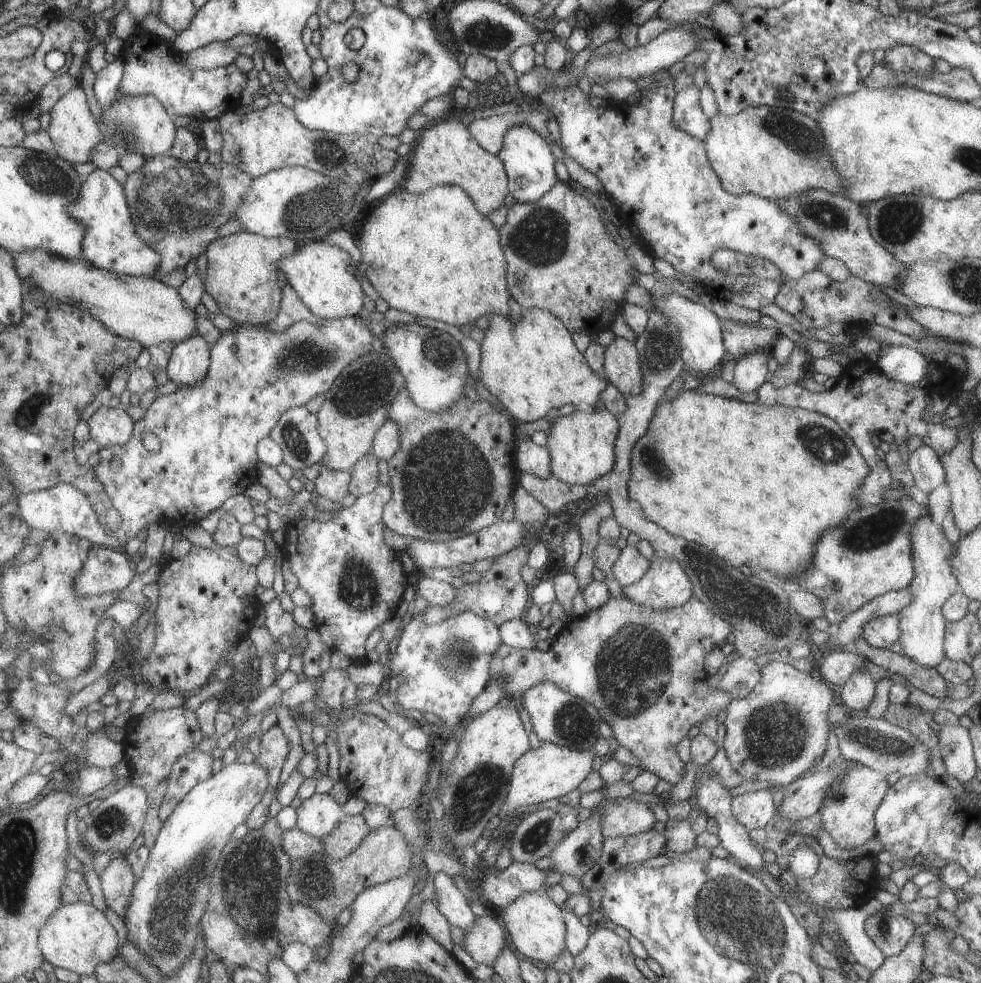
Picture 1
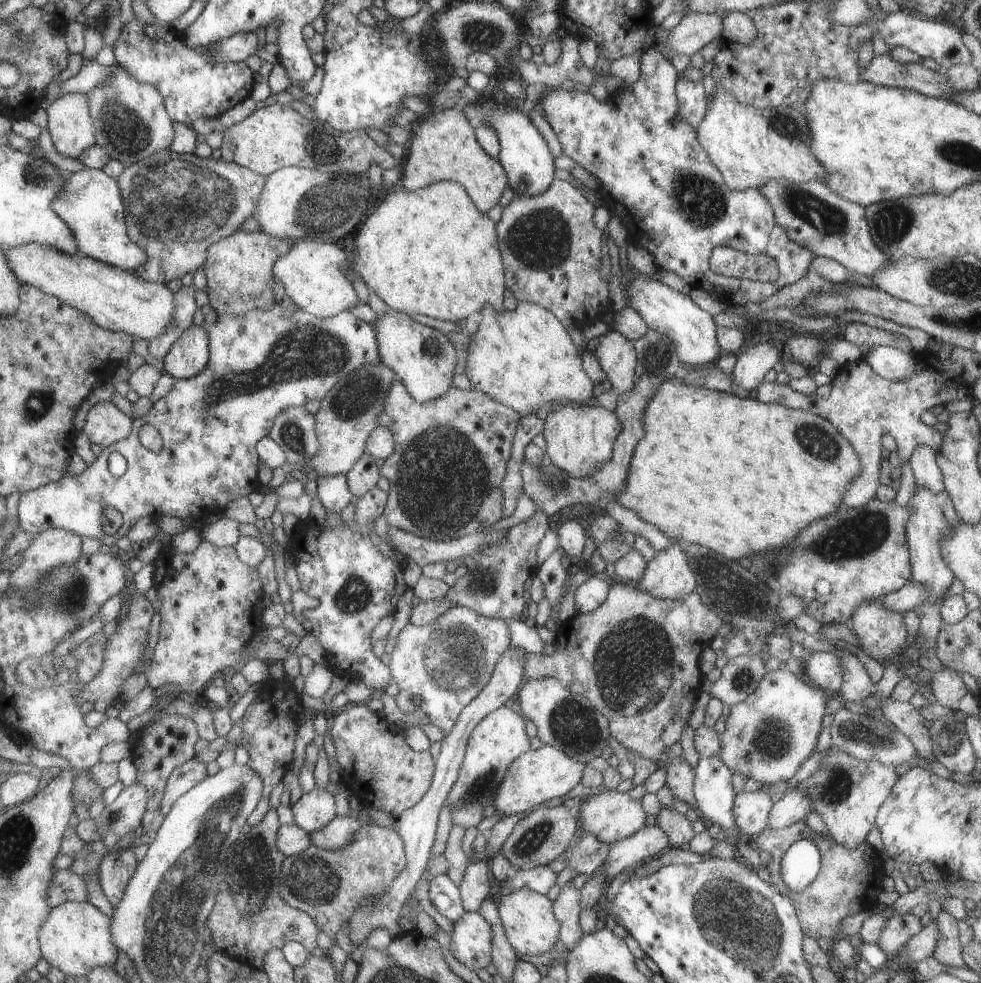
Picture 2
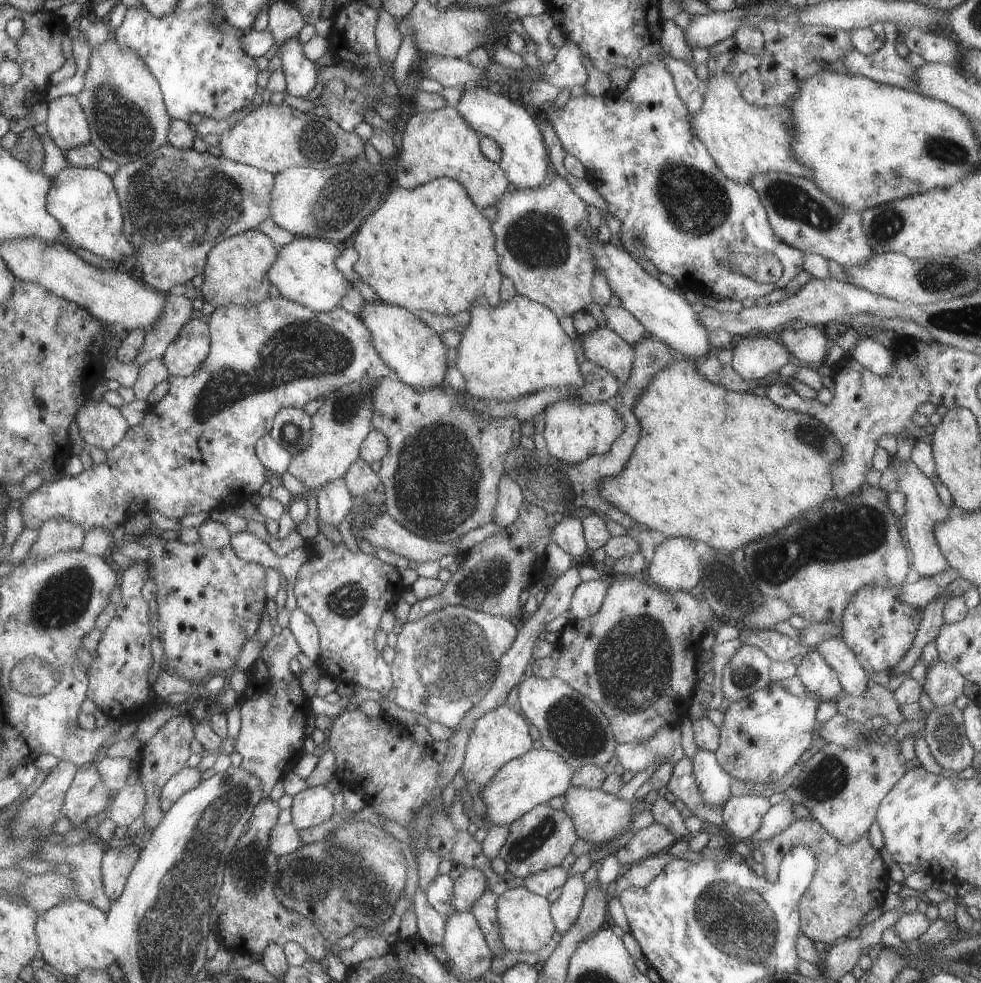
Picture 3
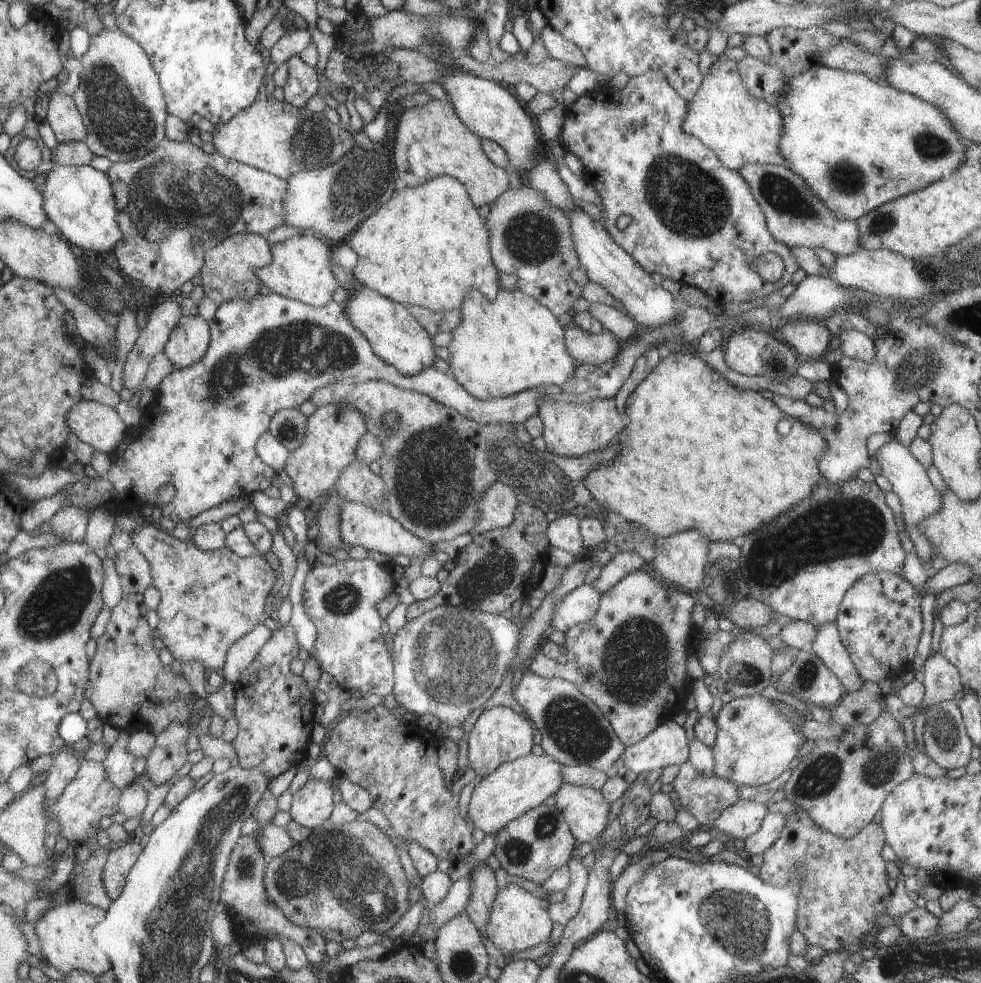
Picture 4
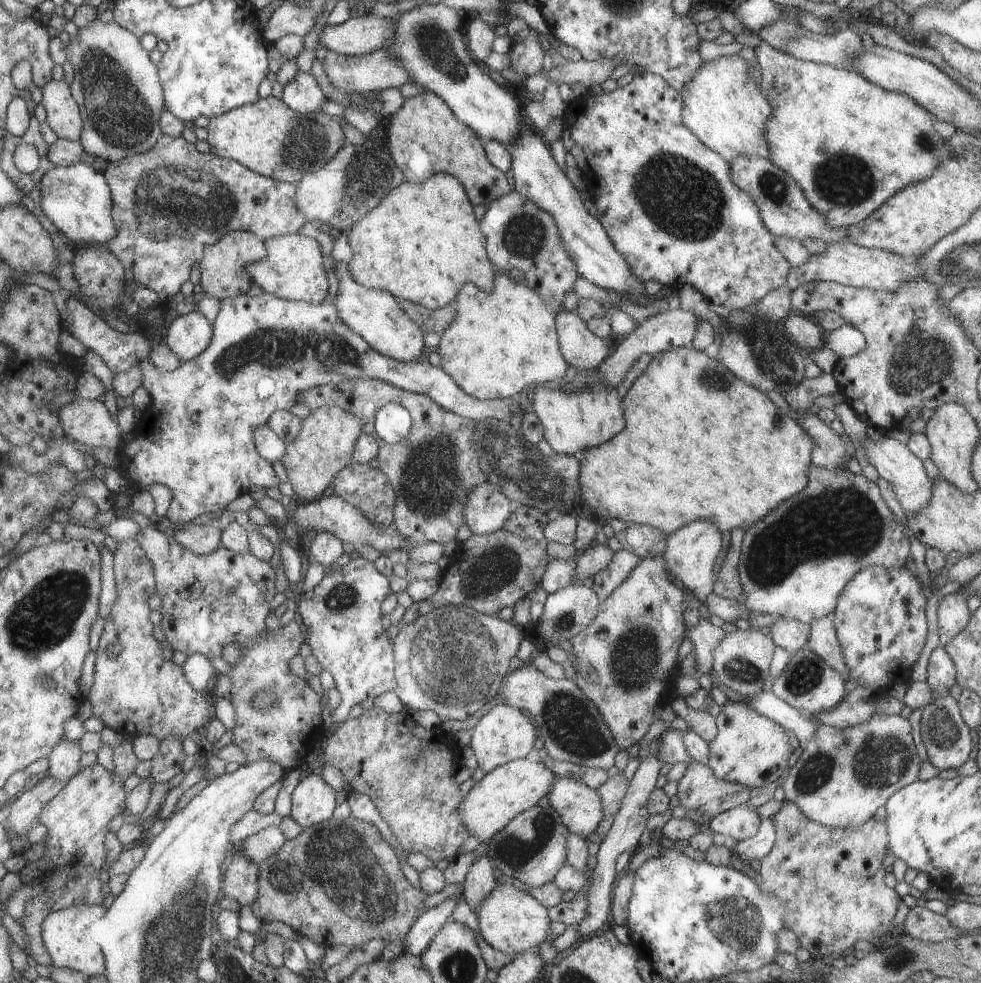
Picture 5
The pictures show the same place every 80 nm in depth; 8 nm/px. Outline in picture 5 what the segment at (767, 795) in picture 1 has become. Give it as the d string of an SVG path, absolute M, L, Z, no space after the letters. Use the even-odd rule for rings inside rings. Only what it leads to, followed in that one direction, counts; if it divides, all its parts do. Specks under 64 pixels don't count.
M747 804L727 809L712 817L706 829L731 836L737 841L749 838L758 832L758 826L761 824L753 809Z

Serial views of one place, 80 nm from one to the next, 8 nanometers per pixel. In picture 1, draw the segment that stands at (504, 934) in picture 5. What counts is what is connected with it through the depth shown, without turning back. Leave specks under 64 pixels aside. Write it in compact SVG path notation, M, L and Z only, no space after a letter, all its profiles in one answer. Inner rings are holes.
M524 892L501 909L501 920L506 926L510 945L519 954L537 962L551 962L565 950L566 923L561 908L555 906L545 892Z

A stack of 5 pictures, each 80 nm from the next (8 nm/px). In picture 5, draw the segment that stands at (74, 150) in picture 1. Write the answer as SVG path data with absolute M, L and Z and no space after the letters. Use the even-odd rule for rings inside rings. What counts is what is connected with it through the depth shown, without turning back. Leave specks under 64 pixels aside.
M63 80L51 81L41 88L47 123L59 139L82 140L84 120L82 107L72 93L72 85Z

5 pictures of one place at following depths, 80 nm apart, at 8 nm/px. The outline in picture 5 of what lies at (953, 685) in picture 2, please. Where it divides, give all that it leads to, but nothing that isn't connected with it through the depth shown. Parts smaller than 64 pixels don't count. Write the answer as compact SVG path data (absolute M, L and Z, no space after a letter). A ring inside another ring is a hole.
M935 647L928 657L926 679L924 680L932 690L932 700L945 697L949 687L956 682L954 664L943 647Z

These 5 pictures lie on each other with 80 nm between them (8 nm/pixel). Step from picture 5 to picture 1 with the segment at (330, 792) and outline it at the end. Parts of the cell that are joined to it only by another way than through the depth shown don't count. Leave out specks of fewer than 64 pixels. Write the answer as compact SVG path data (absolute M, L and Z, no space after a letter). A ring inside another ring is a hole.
M313 793L297 808L295 828L319 838L330 833L341 820L341 806L328 793Z

